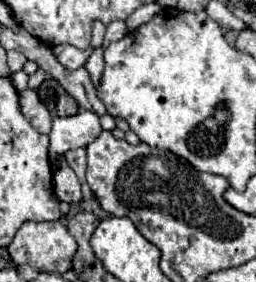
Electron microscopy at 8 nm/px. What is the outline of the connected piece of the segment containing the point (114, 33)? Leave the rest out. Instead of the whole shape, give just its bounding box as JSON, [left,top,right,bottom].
[104,20,128,42]

